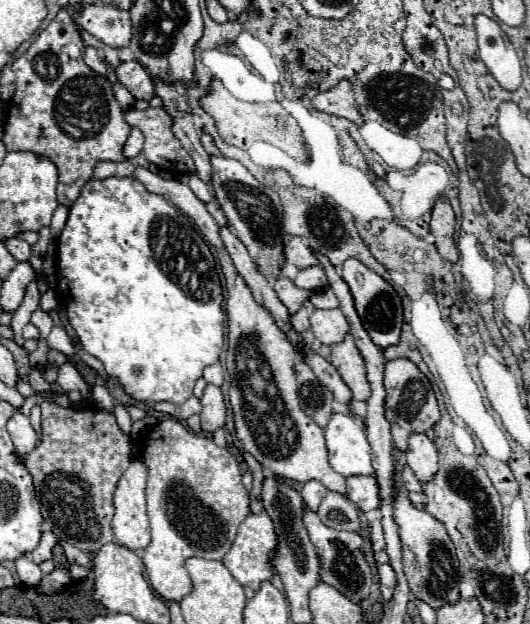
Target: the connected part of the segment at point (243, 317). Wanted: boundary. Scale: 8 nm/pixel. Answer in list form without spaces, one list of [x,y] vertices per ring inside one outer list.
[[[137,168],[135,178],[155,194],[171,200],[179,210],[183,210],[189,218],[195,220],[199,230],[205,234],[207,242],[215,246],[225,282],[227,282],[227,318],[229,318],[229,350],[227,350],[227,372],[231,378],[229,402],[235,416],[235,436],[241,440],[243,450],[255,456],[259,464],[269,468],[271,472],[297,480],[309,482],[319,480],[329,490],[345,494],[345,478],[337,474],[327,462],[327,448],[323,430],[301,410],[297,398],[297,384],[293,374],[295,364],[295,346],[289,342],[287,334],[275,324],[271,312],[257,304],[249,286],[239,276],[229,258],[223,240],[219,236],[221,228],[215,224],[213,216],[207,212],[205,204],[179,180],[165,180],[147,168]]]

